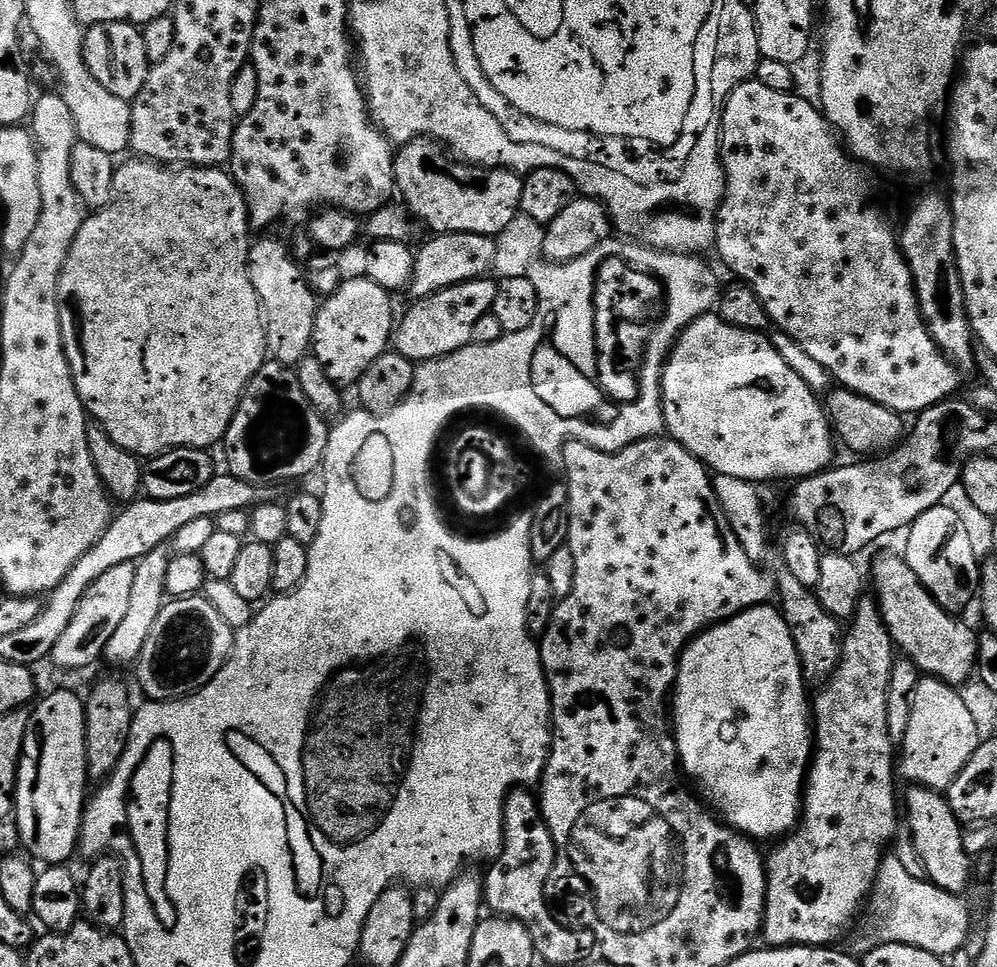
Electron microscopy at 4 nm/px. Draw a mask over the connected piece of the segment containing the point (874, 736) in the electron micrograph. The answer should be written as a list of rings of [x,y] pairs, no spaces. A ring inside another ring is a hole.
[[[872,598],[861,599],[860,605],[856,608],[856,615],[852,617],[846,631],[843,633],[840,646],[840,662],[836,667],[836,671],[827,678],[826,683],[823,685],[825,688],[817,696],[815,693],[810,704],[810,711],[814,721],[814,751],[802,793],[802,811],[799,821],[795,829],[783,837],[775,845],[777,848],[772,853],[767,853],[766,856],[768,893],[764,895],[764,926],[762,929],[762,940],[764,940],[765,945],[774,948],[835,945],[837,943],[836,939],[852,923],[854,923],[853,925],[857,923],[856,915],[859,914],[860,907],[866,904],[866,901],[872,895],[872,888],[876,885],[876,875],[880,869],[880,863],[884,861],[884,857],[889,851],[888,843],[896,836],[896,812],[898,816],[898,792],[896,796],[896,780],[892,777],[892,770],[894,774],[894,752],[892,756],[894,745],[887,730],[887,692],[894,663],[892,652],[894,653],[892,636],[888,633],[888,627],[880,613],[879,604]]]

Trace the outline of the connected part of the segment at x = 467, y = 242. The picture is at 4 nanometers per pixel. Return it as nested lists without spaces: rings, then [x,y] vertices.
[[[445,232],[431,238],[415,255],[415,270],[408,287],[409,294],[415,299],[428,297],[462,282],[485,279],[493,273],[497,254],[493,237],[469,232]]]

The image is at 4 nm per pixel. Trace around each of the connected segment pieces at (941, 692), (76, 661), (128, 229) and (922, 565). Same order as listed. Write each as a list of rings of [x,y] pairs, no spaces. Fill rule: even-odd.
[[[920,678],[911,695],[912,713],[902,743],[904,753],[899,753],[898,770],[908,782],[925,788],[947,790],[954,778],[962,774],[966,762],[974,754],[980,740],[970,711],[966,710],[959,691],[953,685],[943,684],[935,678]]]
[[[135,564],[114,566],[114,570],[106,570],[106,574],[93,582],[86,594],[82,594],[74,610],[74,618],[70,618],[70,626],[66,626],[62,638],[54,642],[51,663],[56,663],[68,672],[80,672],[103,657],[106,642],[110,642],[114,630],[118,630],[118,625],[122,623],[122,617],[130,606],[130,589],[134,586],[135,569]]]
[[[143,158],[133,159],[132,168],[116,168],[114,198],[107,208],[99,209],[84,231],[78,234],[76,246],[68,252],[68,263],[60,275],[60,299],[80,308],[80,336],[65,334],[62,346],[68,354],[68,365],[76,381],[76,389],[83,407],[92,408],[93,417],[100,416],[99,427],[116,440],[118,446],[131,450],[141,458],[159,456],[169,448],[211,449],[212,440],[219,441],[227,432],[228,424],[236,413],[236,401],[244,396],[244,385],[258,374],[262,357],[268,351],[266,334],[262,327],[260,299],[250,282],[246,270],[246,243],[244,244],[244,224],[246,225],[246,205],[231,175],[222,174],[220,168],[190,168],[180,166],[173,170],[168,166],[157,166]]]
[[[945,506],[931,508],[912,523],[912,527],[907,529],[907,536],[908,541],[904,544],[902,555],[908,562],[908,568],[914,570],[914,574],[918,574],[922,586],[945,610],[953,614],[963,613],[964,608],[977,595],[980,587],[981,561],[976,558],[973,547],[970,546],[970,537],[966,534],[966,526],[962,524],[961,519]]]

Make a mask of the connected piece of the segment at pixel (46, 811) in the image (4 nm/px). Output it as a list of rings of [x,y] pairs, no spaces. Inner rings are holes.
[[[52,692],[38,704],[31,709],[20,755],[14,823],[19,843],[22,848],[24,844],[33,861],[41,860],[44,866],[64,866],[75,854],[76,844],[78,848],[81,843],[80,827],[90,792],[84,700],[72,692]]]

